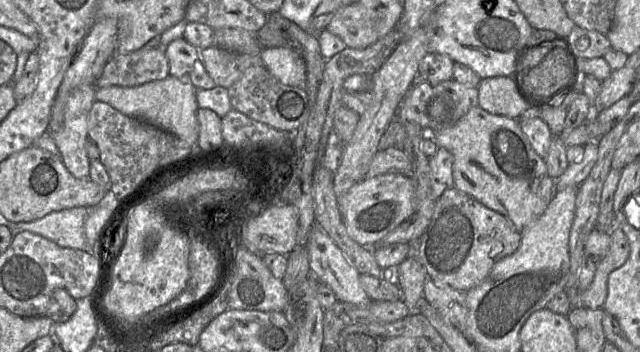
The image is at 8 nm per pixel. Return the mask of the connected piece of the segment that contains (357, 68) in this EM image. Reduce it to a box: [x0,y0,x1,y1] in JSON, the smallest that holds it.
[316,27,400,114]

